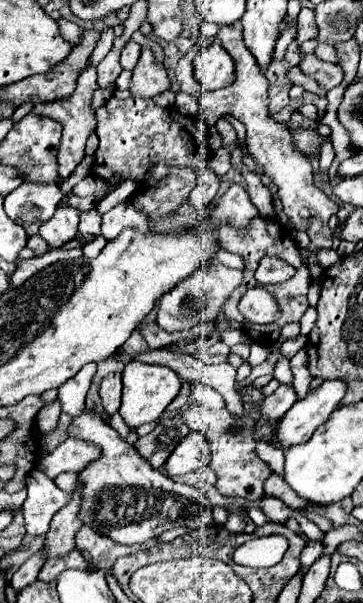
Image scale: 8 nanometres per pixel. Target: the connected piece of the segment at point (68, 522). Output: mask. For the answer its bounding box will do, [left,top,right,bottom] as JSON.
[44,491,82,559]

